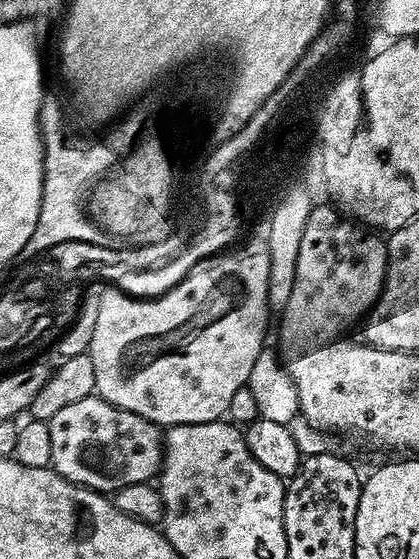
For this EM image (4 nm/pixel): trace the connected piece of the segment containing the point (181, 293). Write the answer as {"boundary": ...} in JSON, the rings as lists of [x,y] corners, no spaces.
{"boundary":[[[264,239],[253,240],[242,246],[238,252],[226,251],[224,254],[210,256],[209,259],[199,261],[197,265],[182,278],[173,288],[156,298],[138,298],[122,292],[117,286],[101,288],[99,298],[99,318],[95,322],[95,334],[91,334],[91,346],[88,355],[95,366],[95,392],[119,406],[123,410],[131,410],[131,414],[139,414],[158,426],[172,426],[174,424],[202,424],[212,420],[220,420],[226,415],[231,406],[231,398],[235,392],[248,382],[251,366],[255,358],[259,357],[262,348],[266,347],[265,331],[269,328],[269,275],[271,274],[271,258],[269,246]]]}

